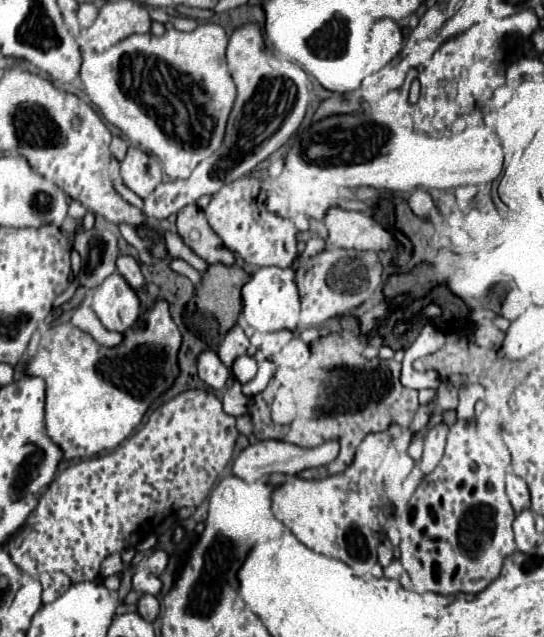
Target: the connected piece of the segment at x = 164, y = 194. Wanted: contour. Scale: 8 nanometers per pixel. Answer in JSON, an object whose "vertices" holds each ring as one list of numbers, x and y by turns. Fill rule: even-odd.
{"vertices":[[245,24,231,34,227,46,227,66,237,86,237,100,227,122,223,146,215,152,215,156,203,160,191,178,159,184,153,194,145,198,143,214,147,218,165,220,185,206,195,204,201,196,215,194,223,184,255,170,273,152,283,148,301,128,309,104,309,76,297,64,287,60,283,64,267,54,263,30,257,24]]}

